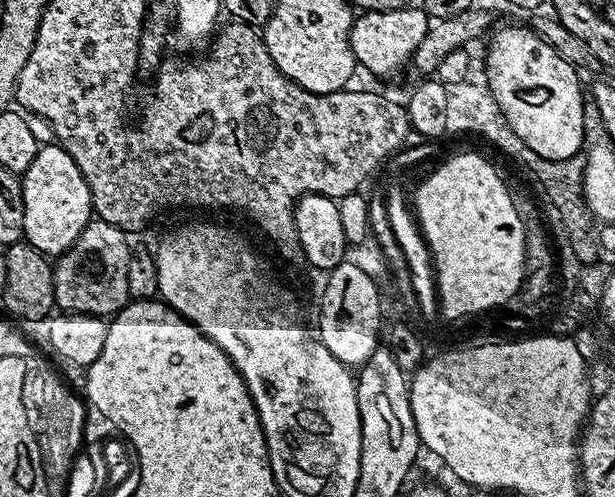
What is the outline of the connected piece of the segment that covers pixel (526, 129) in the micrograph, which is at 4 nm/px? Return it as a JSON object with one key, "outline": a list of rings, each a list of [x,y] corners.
{"outline":[[[527,25],[524,26],[506,26],[503,30],[495,29],[493,31],[492,37],[489,39],[490,51],[484,54],[484,63],[486,67],[486,82],[488,83],[489,93],[496,96],[496,100],[500,104],[503,116],[508,120],[513,137],[519,138],[523,144],[528,148],[532,148],[532,152],[536,152],[540,156],[544,156],[548,160],[568,160],[572,155],[579,153],[584,146],[584,121],[583,121],[583,111],[582,100],[584,93],[584,86],[578,83],[578,77],[580,77],[579,71],[572,64],[568,64],[561,58],[560,55],[555,52],[551,46],[549,46],[545,40],[543,40],[533,28],[529,28]]]}

